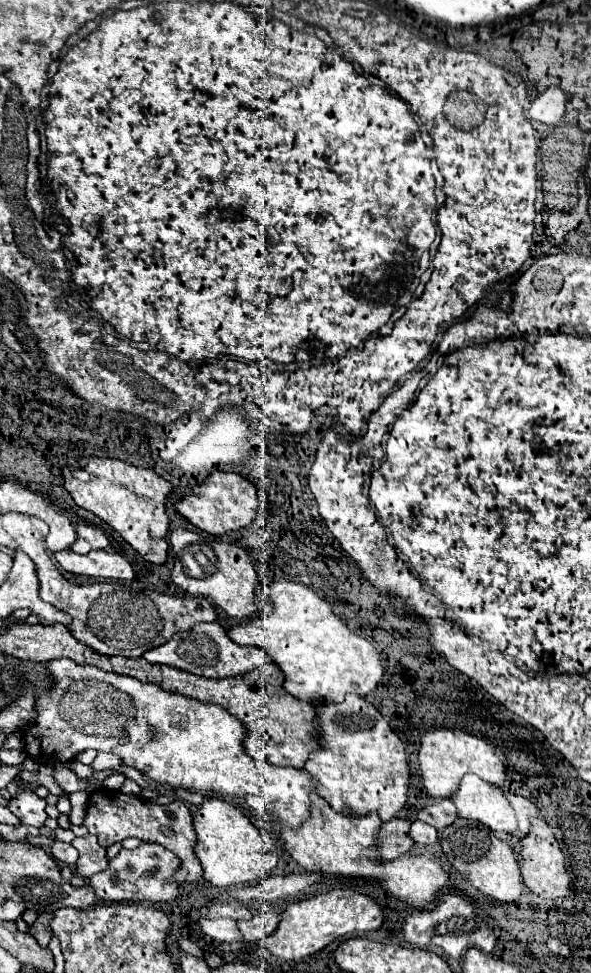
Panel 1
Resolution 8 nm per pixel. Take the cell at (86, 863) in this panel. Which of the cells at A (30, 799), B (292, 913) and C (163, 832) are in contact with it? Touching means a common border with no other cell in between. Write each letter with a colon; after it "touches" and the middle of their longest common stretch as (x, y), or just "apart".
A: apart
B: apart
C: touches (97, 840)

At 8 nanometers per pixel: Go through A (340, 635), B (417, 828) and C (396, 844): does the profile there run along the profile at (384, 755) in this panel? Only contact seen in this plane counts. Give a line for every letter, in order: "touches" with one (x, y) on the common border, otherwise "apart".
A: touches (344, 699)
B: apart
C: touches (392, 819)

